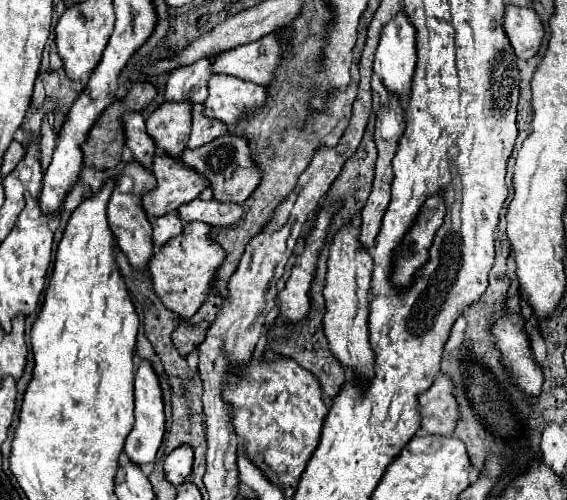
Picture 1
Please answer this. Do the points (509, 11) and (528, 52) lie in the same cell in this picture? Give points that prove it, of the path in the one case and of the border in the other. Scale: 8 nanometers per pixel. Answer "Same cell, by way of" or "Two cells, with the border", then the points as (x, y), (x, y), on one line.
Same cell, by way of (525, 54)

